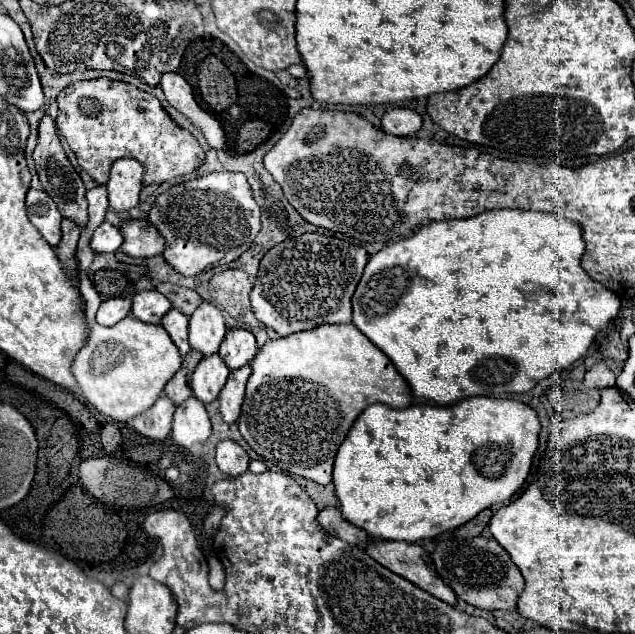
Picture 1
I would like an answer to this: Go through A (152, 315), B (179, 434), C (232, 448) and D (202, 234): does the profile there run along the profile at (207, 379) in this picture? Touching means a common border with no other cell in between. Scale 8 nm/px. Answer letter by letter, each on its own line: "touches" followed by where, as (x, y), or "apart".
A: apart
B: touches (199, 400)
C: apart
D: apart

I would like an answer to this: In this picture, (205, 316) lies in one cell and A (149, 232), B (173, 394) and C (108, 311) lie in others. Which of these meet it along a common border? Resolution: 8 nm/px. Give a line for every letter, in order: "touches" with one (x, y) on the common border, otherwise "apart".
A: apart
B: touches (198, 352)
C: apart

